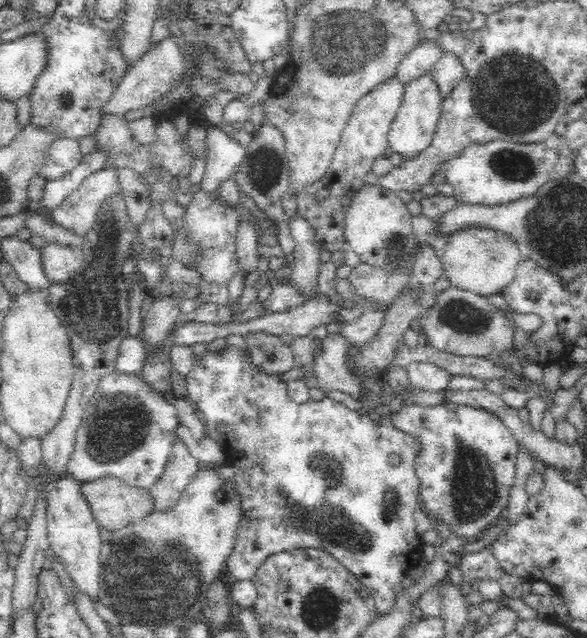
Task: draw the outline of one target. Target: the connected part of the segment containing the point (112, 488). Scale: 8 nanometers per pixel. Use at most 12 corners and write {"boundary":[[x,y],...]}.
{"boundary":[[113,475],[80,481],[100,529],[155,510],[149,490]]}

